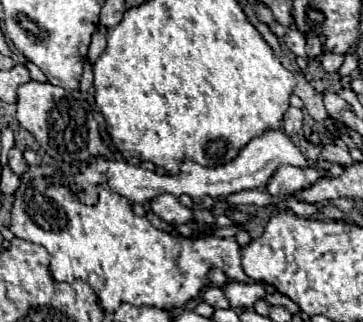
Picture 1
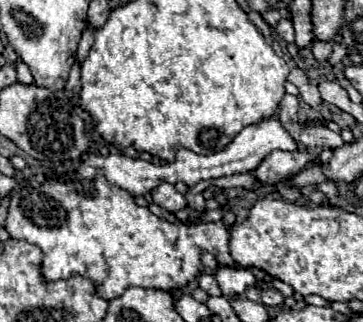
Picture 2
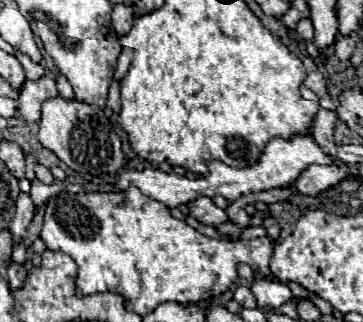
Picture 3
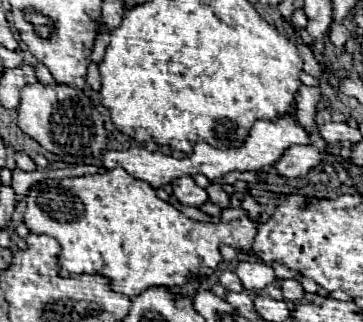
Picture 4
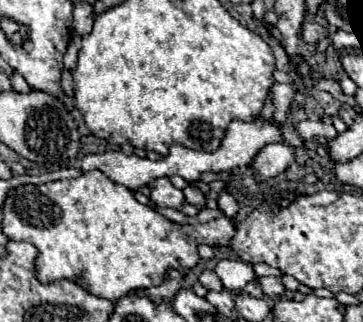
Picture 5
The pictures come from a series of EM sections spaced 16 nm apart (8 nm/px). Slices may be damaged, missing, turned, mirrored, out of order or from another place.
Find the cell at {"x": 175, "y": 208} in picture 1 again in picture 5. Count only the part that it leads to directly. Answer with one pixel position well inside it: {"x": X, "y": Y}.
{"x": 163, "y": 193}

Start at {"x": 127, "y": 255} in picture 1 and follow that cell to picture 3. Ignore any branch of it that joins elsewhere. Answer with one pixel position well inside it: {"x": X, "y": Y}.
{"x": 124, "y": 241}

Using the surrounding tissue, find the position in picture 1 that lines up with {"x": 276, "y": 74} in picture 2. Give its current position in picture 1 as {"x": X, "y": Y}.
{"x": 282, "y": 87}

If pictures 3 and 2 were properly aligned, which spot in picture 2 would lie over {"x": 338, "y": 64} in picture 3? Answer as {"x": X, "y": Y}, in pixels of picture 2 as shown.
{"x": 316, "y": 63}

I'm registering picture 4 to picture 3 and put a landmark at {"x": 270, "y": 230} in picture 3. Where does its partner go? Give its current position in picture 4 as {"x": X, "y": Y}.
{"x": 251, "y": 211}

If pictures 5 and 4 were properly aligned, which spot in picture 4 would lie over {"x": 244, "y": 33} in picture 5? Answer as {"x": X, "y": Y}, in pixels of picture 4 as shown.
{"x": 272, "y": 34}

